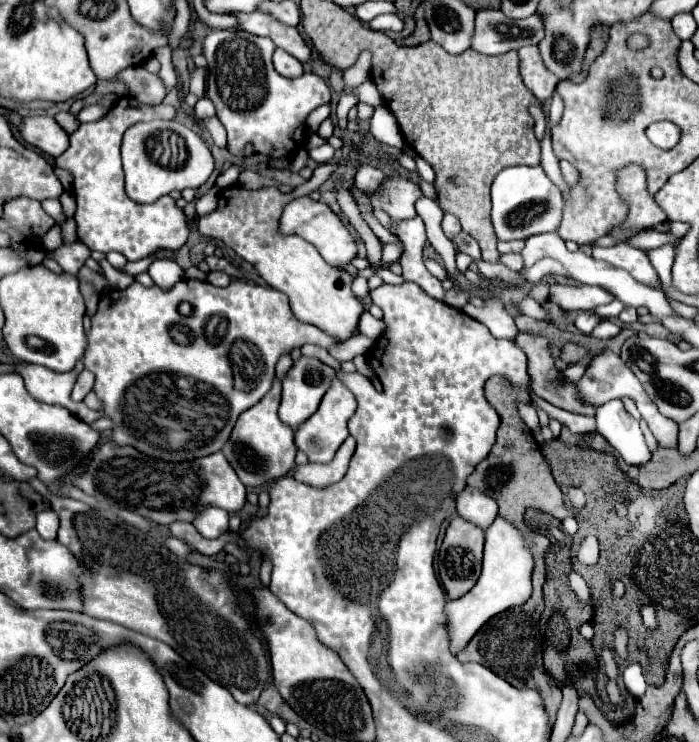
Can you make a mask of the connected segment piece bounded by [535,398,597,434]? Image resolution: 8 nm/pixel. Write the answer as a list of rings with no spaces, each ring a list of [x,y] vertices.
[[[543,398],[535,400],[547,414],[549,418],[557,418],[561,424],[567,424],[571,428],[571,432],[577,432],[577,434],[587,434],[587,432],[595,432],[597,426],[595,426],[595,418],[593,416],[583,416],[583,414],[575,414],[575,412],[567,412],[567,410],[561,410],[549,402],[545,402]]]

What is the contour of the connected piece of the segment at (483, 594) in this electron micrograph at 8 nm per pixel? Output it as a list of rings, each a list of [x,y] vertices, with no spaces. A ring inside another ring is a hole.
[[[497,516],[495,522],[485,530],[485,554],[483,554],[483,572],[479,582],[459,600],[449,600],[445,606],[449,618],[449,640],[451,652],[457,654],[469,638],[495,614],[521,606],[531,596],[531,570],[533,570],[533,552],[531,544],[525,540],[521,530],[503,516]]]

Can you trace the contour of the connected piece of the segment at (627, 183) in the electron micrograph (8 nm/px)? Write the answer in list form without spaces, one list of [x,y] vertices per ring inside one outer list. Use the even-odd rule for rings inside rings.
[[[631,164],[619,170],[615,186],[617,194],[623,196],[623,202],[629,206],[627,218],[621,224],[613,226],[609,232],[609,236],[613,236],[617,242],[625,242],[631,236],[667,220],[667,216],[647,190],[647,174],[641,166]]]

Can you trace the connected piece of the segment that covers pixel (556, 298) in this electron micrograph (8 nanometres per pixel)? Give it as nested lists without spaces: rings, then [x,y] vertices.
[[[553,284],[549,288],[549,300],[567,312],[573,312],[573,310],[593,310],[597,306],[609,304],[615,300],[615,296],[609,296],[605,290],[599,290],[599,286]]]

